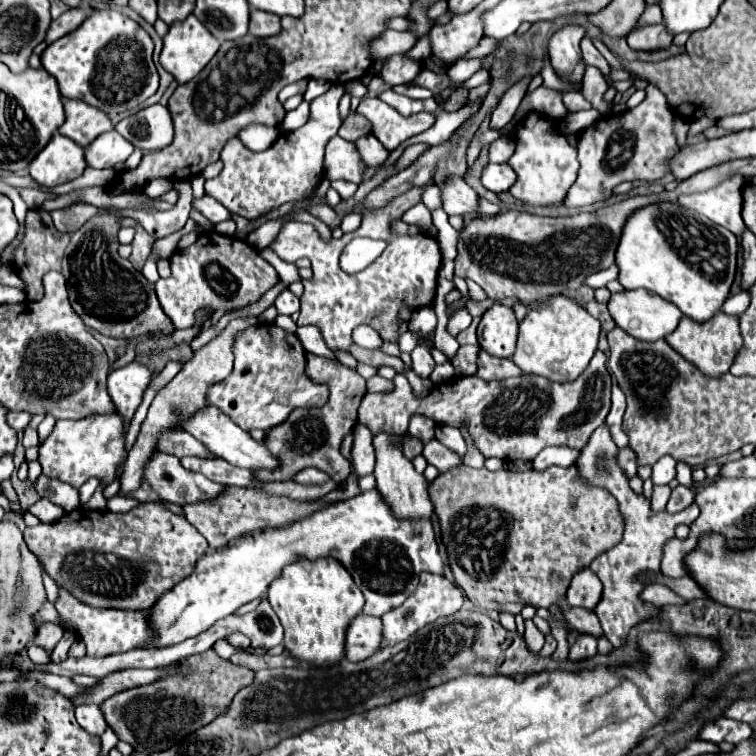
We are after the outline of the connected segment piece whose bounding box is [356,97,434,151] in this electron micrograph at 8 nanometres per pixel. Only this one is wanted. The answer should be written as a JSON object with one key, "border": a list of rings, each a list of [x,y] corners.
{"border":[[[364,97],[356,109],[372,123],[372,135],[388,149],[394,151],[402,141],[418,135],[434,125],[432,113],[414,113],[410,117],[400,115],[394,107],[382,99]]]}

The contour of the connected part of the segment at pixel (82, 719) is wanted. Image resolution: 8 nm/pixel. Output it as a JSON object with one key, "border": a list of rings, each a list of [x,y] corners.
{"border":[[[78,705],[76,721],[84,731],[88,731],[90,735],[96,735],[96,737],[100,737],[108,727],[98,705]]]}

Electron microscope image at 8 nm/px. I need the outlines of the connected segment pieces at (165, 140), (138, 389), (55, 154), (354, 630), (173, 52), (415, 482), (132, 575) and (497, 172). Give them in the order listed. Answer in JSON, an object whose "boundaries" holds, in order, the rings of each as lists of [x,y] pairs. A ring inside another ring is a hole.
{"boundaries":[[[[152,105],[146,107],[116,125],[116,131],[142,151],[164,149],[172,143],[172,117],[168,107]]],[[[128,363],[126,367],[108,373],[108,393],[116,409],[124,415],[124,425],[128,427],[136,409],[140,407],[144,393],[150,385],[152,373],[140,363]]],[[[56,133],[30,163],[30,177],[44,187],[56,187],[74,181],[86,167],[84,149],[72,143],[72,139]]],[[[356,615],[346,629],[346,659],[348,661],[362,661],[368,655],[374,655],[380,647],[382,639],[382,621],[370,615]]],[[[188,15],[188,19],[170,25],[170,31],[164,37],[160,65],[182,85],[208,65],[218,47],[220,41],[216,41],[194,15]]],[[[378,431],[372,439],[374,451],[376,451],[376,467],[374,467],[374,477],[376,477],[376,487],[384,495],[386,503],[390,503],[392,511],[396,515],[414,519],[414,517],[432,517],[434,513],[434,503],[430,499],[430,481],[422,473],[418,473],[412,467],[412,461],[404,457],[402,453],[402,435],[388,433],[388,431]]],[[[138,503],[128,513],[76,509],[56,523],[26,527],[24,539],[56,585],[68,587],[68,591],[72,591],[78,599],[84,599],[84,603],[116,609],[150,609],[164,591],[170,591],[176,583],[180,583],[180,579],[188,577],[192,567],[196,567],[196,561],[208,551],[208,541],[198,533],[198,529],[192,527],[186,517],[168,511],[162,503]]],[[[490,163],[482,171],[482,185],[494,193],[508,191],[514,181],[516,181],[516,175],[514,175],[512,167],[508,167],[506,163],[504,165],[492,165]]]]}

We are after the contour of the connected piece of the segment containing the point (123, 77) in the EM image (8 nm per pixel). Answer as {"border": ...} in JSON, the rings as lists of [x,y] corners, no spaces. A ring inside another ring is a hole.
{"border":[[[92,11],[78,29],[48,45],[40,59],[42,67],[56,77],[64,97],[82,99],[108,115],[136,109],[158,91],[152,39],[136,21],[118,11]]]}

